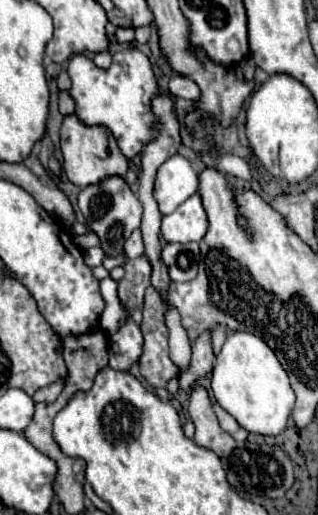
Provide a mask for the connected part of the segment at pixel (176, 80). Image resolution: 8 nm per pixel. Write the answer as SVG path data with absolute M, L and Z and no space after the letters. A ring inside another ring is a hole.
M176 75L170 79L168 89L174 97L184 97L184 99L198 99L200 97L200 87L196 87L196 83L192 83L192 79L184 77L184 75Z

